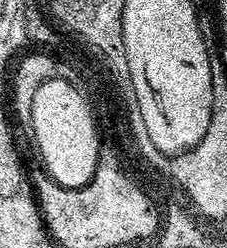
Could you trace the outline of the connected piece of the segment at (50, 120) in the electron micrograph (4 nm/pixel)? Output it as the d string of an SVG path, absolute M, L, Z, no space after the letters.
M53 78L36 91L32 100L32 139L46 164L45 172L65 189L87 185L98 170L99 148L89 110L78 97L79 91L64 79Z

